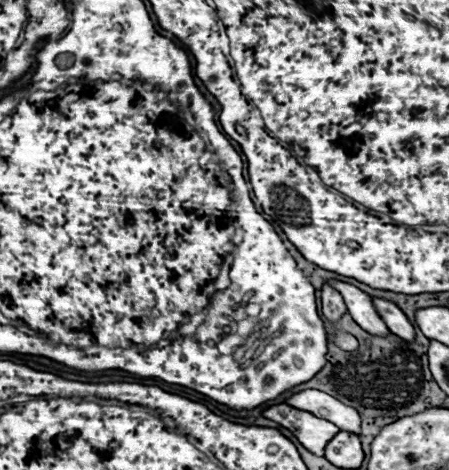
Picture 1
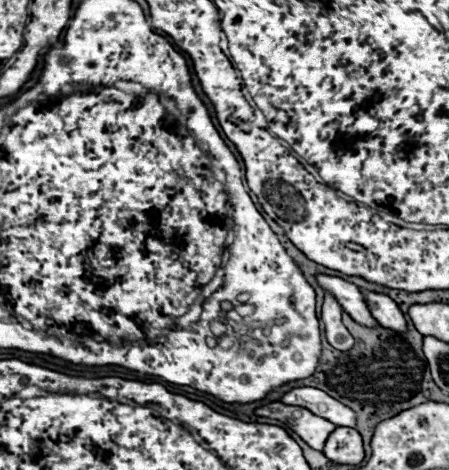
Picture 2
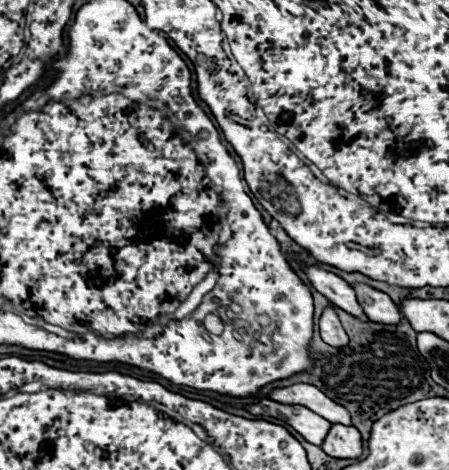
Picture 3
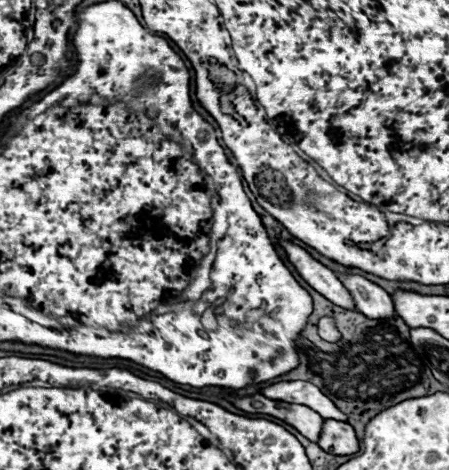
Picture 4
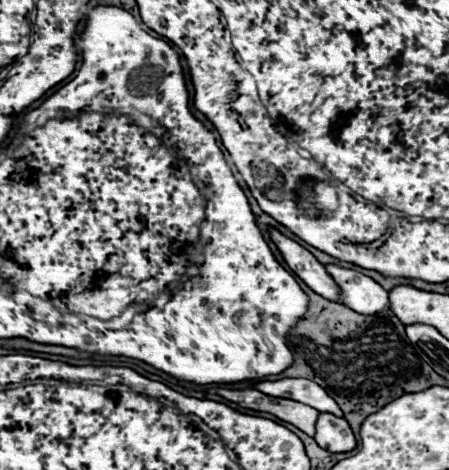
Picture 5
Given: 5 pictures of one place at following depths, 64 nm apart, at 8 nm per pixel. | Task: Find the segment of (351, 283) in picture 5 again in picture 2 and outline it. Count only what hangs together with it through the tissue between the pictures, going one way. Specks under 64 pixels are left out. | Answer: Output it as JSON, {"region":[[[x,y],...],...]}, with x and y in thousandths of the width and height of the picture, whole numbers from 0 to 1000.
{"region":[[[802,617],[815,651],[824,660],[824,668],[842,681],[846,694],[855,698],[873,698],[882,706],[900,706],[904,702],[904,681],[900,681],[900,664],[886,655],[886,647],[860,630],[860,626],[842,626],[842,621],[824,621],[824,617]]]}

